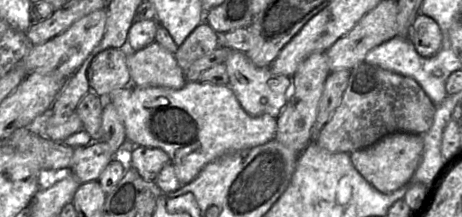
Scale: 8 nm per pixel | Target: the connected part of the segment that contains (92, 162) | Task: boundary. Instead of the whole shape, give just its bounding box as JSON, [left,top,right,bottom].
[70,141,115,183]

